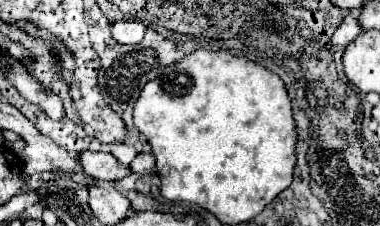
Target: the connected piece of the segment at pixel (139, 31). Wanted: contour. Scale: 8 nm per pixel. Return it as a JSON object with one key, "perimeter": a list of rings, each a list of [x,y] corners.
{"perimeter":[[[122,18],[112,24],[112,36],[120,44],[140,44],[146,34],[146,26],[140,20]]]}

